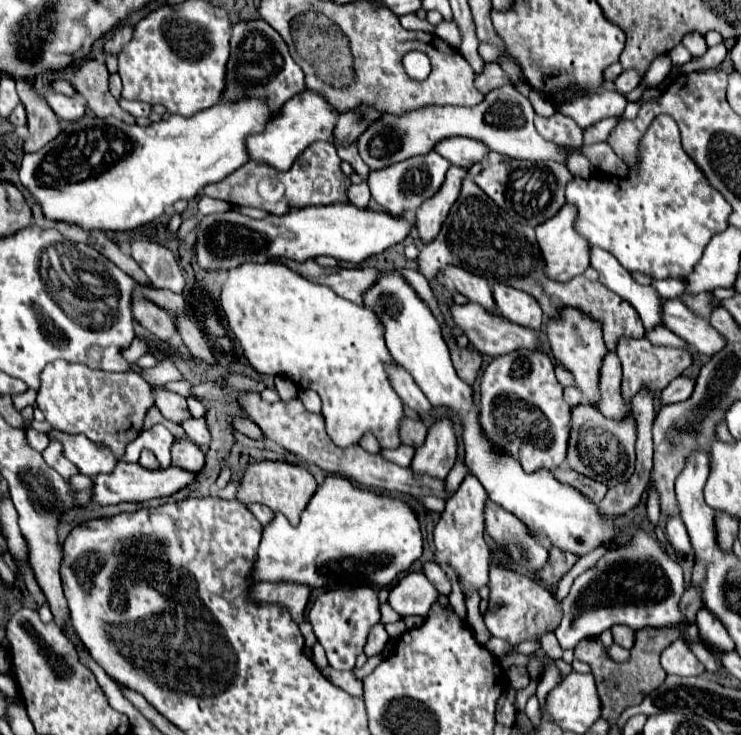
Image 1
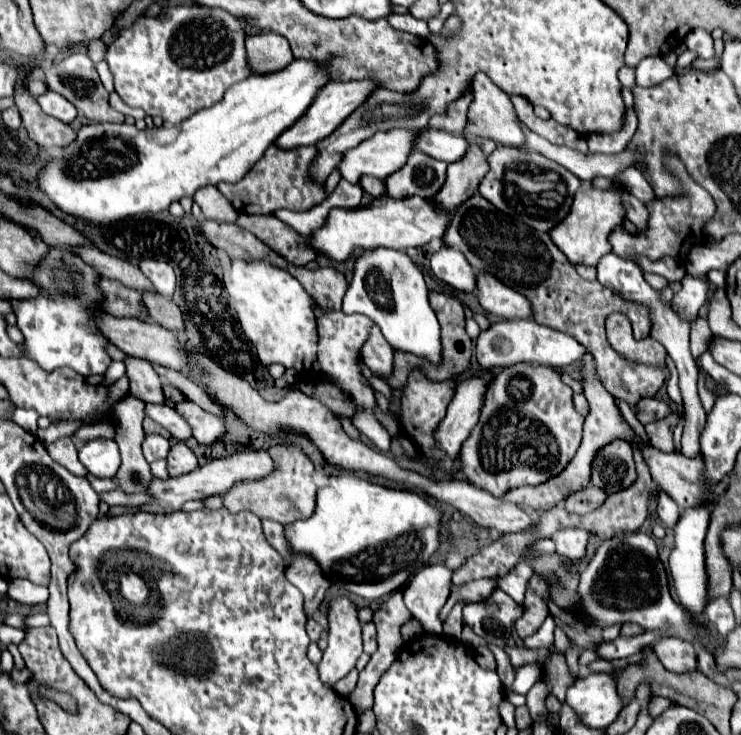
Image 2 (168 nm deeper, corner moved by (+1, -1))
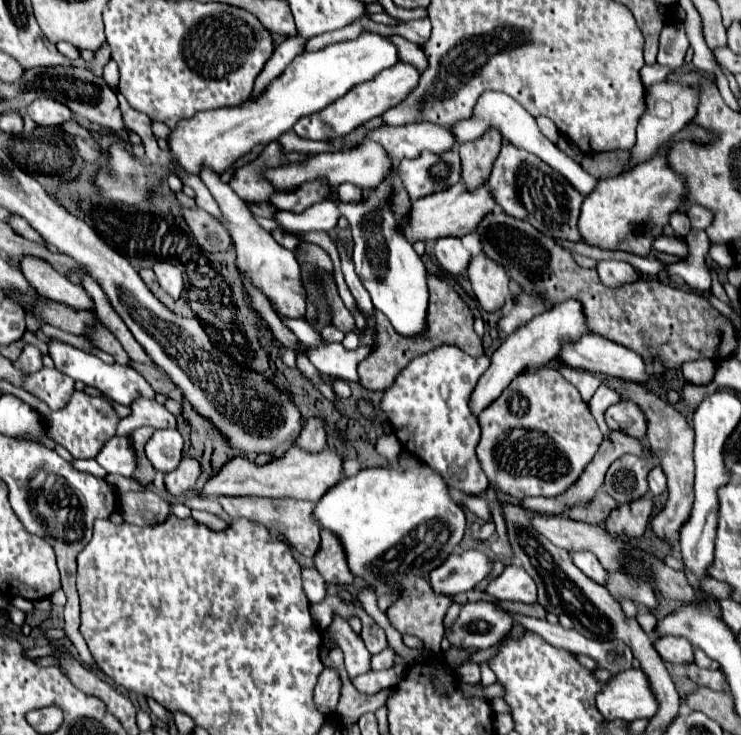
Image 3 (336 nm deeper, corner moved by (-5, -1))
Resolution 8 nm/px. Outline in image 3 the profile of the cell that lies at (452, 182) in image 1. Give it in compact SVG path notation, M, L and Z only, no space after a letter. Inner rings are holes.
M488 131L482 139L474 139L458 147L462 159L462 181L468 189L476 189L478 185L488 181L492 163L496 161L500 147L502 135L498 135L498 131Z

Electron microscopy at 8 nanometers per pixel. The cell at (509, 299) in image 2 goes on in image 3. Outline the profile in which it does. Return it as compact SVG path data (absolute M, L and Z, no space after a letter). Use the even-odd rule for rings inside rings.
M476 255L470 259L466 275L472 283L474 295L480 301L484 311L496 311L502 309L508 299L512 297L510 293L510 279L500 263L494 263L486 255Z

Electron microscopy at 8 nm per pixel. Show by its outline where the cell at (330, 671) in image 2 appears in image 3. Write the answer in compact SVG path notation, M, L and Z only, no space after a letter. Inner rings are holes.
M326 667L318 679L318 685L314 689L314 705L322 715L332 715L336 711L338 699L340 699L340 677L334 669Z

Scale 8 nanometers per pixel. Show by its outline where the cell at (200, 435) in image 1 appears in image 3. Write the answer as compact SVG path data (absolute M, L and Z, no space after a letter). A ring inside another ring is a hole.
M136 399L132 403L132 415L128 419L122 419L118 425L118 435L130 435L138 427L154 427L154 429L166 429L176 427L176 417L158 401L154 399Z

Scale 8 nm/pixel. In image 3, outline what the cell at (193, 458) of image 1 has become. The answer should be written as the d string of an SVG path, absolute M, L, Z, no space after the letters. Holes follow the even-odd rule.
M184 457L180 461L180 465L174 471L166 473L166 477L164 477L168 493L178 497L178 495L194 489L198 475L200 475L200 463L192 457Z

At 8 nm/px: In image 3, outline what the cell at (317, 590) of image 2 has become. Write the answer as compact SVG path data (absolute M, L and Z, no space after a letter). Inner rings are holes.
M320 529L320 537L320 551L314 557L316 569L326 583L350 585L354 575L350 575L350 569L346 567L346 551L342 551L342 543L338 543L338 537L326 529Z

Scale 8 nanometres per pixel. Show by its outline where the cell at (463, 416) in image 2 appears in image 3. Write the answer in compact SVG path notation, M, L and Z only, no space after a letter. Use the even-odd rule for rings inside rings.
M568 299L564 303L550 307L546 313L534 317L528 325L524 325L518 331L514 331L512 335L508 335L504 339L504 343L494 351L488 371L482 375L482 379L478 381L478 385L472 393L470 407L472 407L474 415L480 415L484 411L484 407L488 407L510 385L510 381L514 377L518 377L522 371L548 365L550 361L554 361L558 357L562 343L574 343L586 333L590 333L590 329L586 325L586 315L582 313L582 303L578 303L576 299Z

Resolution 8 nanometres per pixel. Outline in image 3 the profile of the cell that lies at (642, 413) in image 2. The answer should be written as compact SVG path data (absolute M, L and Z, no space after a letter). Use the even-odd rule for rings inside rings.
M620 401L606 411L606 423L612 431L622 431L634 439L646 437L646 417L644 413L630 401Z

